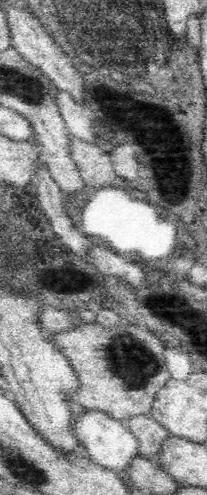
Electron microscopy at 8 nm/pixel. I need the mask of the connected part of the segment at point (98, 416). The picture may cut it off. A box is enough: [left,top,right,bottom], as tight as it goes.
[70,408,137,474]

